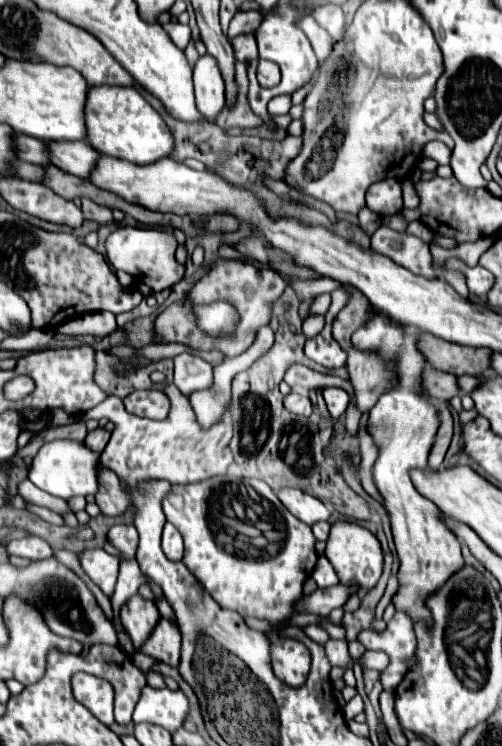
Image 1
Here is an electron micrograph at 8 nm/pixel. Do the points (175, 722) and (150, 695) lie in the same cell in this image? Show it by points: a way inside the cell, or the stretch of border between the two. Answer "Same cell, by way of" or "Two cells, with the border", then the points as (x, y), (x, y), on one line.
Same cell, by way of (173, 722)

